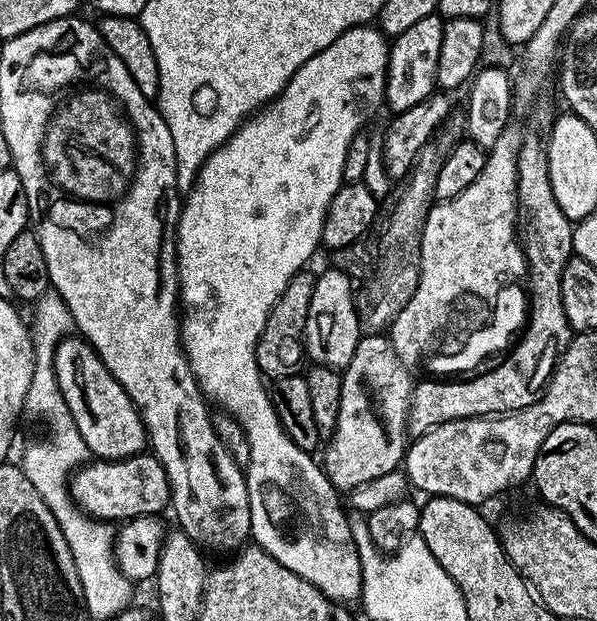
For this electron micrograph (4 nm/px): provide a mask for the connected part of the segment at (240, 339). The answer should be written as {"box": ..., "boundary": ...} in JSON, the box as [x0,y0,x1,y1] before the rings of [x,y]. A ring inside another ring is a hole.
{"box":[176,24,390,604],"boundary":[[[370,24],[353,26],[351,30],[345,30],[324,52],[312,56],[307,62],[290,77],[282,93],[269,103],[261,112],[247,117],[246,121],[239,126],[238,131],[232,135],[224,145],[216,148],[206,158],[201,170],[198,171],[193,179],[194,187],[190,190],[190,195],[185,195],[182,203],[182,213],[178,215],[178,224],[176,233],[178,233],[178,246],[176,245],[176,286],[180,291],[180,306],[184,313],[180,318],[180,333],[182,336],[182,348],[186,352],[186,359],[190,362],[190,367],[194,373],[194,378],[198,382],[203,395],[211,403],[219,402],[236,421],[241,431],[244,433],[245,442],[250,445],[251,462],[245,468],[246,487],[248,488],[248,500],[250,501],[250,533],[253,541],[267,550],[274,559],[284,568],[296,572],[308,584],[320,588],[326,596],[339,604],[351,604],[358,602],[362,597],[362,569],[360,568],[360,556],[354,543],[354,531],[352,522],[346,519],[346,514],[342,511],[344,502],[340,497],[339,491],[331,484],[330,477],[326,475],[325,469],[321,465],[314,463],[315,455],[309,450],[302,450],[290,439],[284,431],[278,419],[278,413],[274,407],[274,400],[271,391],[266,390],[267,383],[264,381],[264,375],[258,369],[256,360],[256,344],[260,340],[260,332],[264,332],[264,324],[268,320],[268,312],[276,300],[280,300],[280,292],[288,288],[288,280],[296,276],[298,271],[307,265],[306,261],[313,256],[317,250],[320,250],[322,241],[322,229],[328,208],[336,196],[336,192],[344,184],[342,173],[344,172],[344,160],[350,153],[354,142],[354,137],[358,134],[358,129],[366,122],[369,114],[374,114],[378,109],[383,109],[384,99],[386,96],[386,69],[390,59],[390,45],[387,35],[383,34],[381,29],[375,28]]]}

